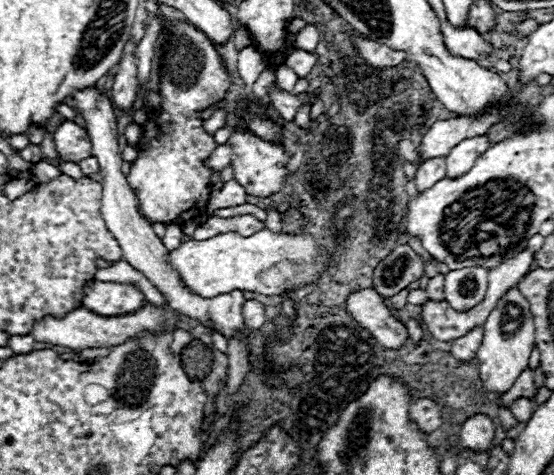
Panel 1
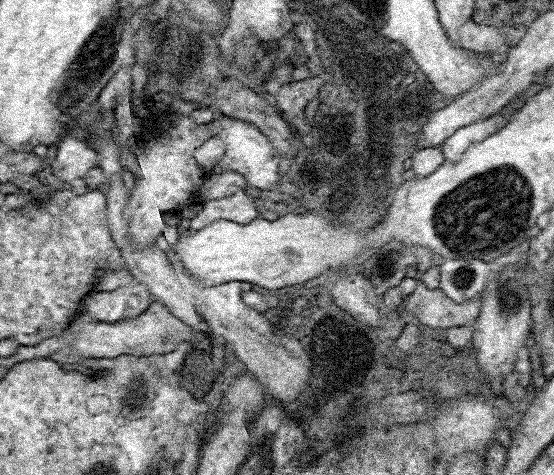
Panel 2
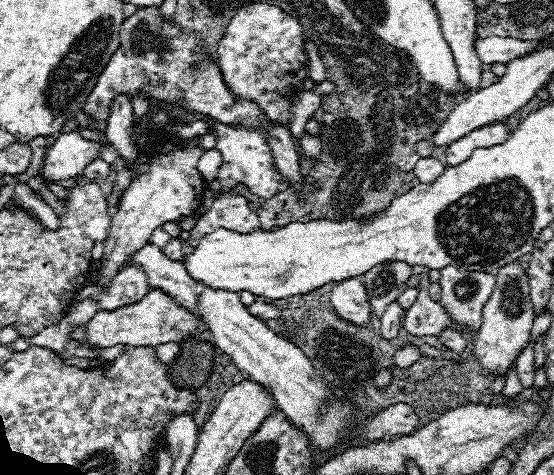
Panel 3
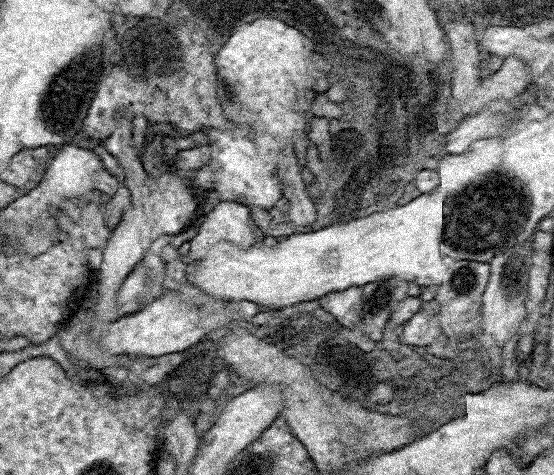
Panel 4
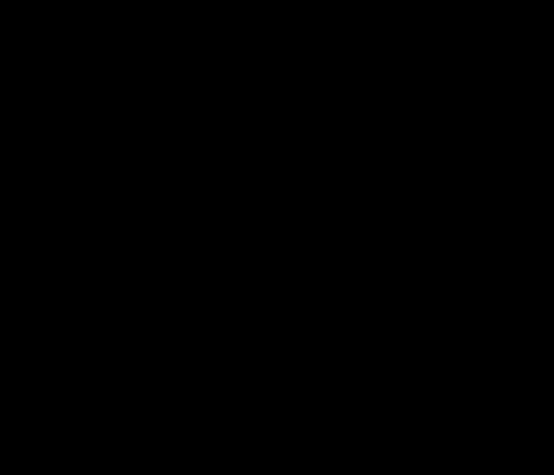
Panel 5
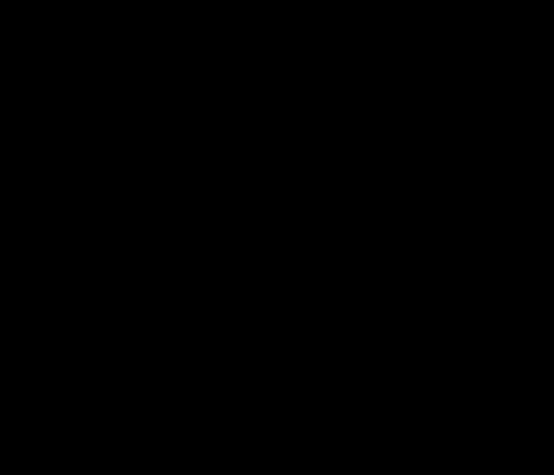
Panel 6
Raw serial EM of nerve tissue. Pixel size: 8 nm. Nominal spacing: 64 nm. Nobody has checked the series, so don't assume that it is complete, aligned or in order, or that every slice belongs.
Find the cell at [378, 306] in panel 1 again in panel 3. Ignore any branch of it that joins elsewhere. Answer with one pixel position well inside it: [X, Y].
[350, 298]

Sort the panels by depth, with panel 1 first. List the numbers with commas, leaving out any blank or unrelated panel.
1, 2, 3, 4

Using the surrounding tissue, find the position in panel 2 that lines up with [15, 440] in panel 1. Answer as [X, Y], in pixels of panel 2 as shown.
[18, 450]

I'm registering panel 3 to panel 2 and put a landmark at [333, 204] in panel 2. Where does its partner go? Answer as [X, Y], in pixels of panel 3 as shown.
[336, 214]

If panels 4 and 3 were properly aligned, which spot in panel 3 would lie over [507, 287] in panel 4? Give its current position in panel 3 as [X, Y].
[509, 298]

